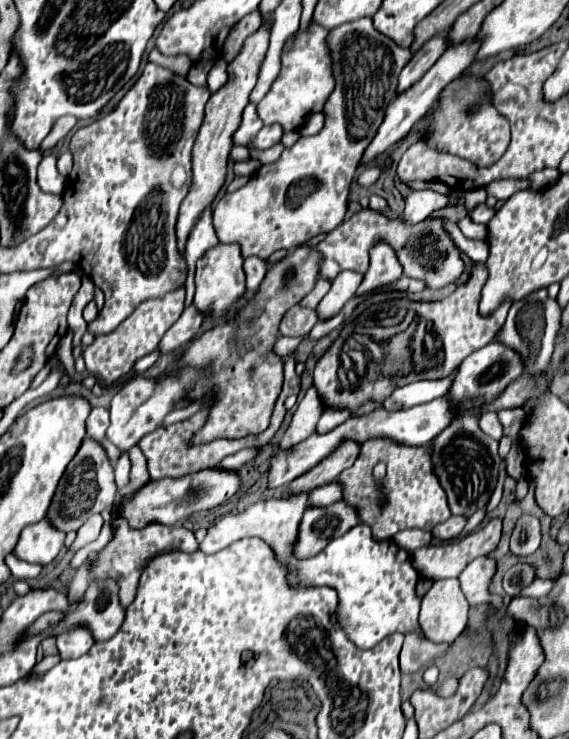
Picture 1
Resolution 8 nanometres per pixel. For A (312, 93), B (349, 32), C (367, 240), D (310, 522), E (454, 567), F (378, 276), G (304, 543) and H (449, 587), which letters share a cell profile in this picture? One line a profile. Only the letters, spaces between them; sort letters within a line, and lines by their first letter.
A
B
C
D G
E
F
H

